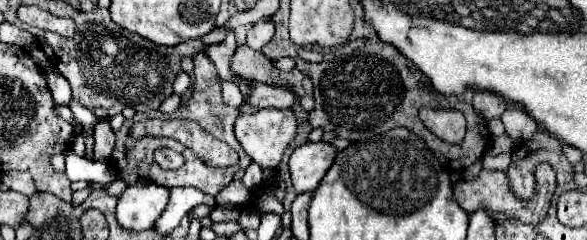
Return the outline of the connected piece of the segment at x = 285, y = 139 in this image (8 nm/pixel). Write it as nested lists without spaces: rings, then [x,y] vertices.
[[[260,109],[258,113],[252,113],[252,115],[240,113],[234,125],[234,133],[236,133],[236,139],[242,143],[242,149],[254,163],[258,163],[262,169],[266,167],[276,169],[282,159],[284,149],[290,145],[292,137],[296,135],[296,117],[290,109],[284,109],[284,111],[282,109]]]

